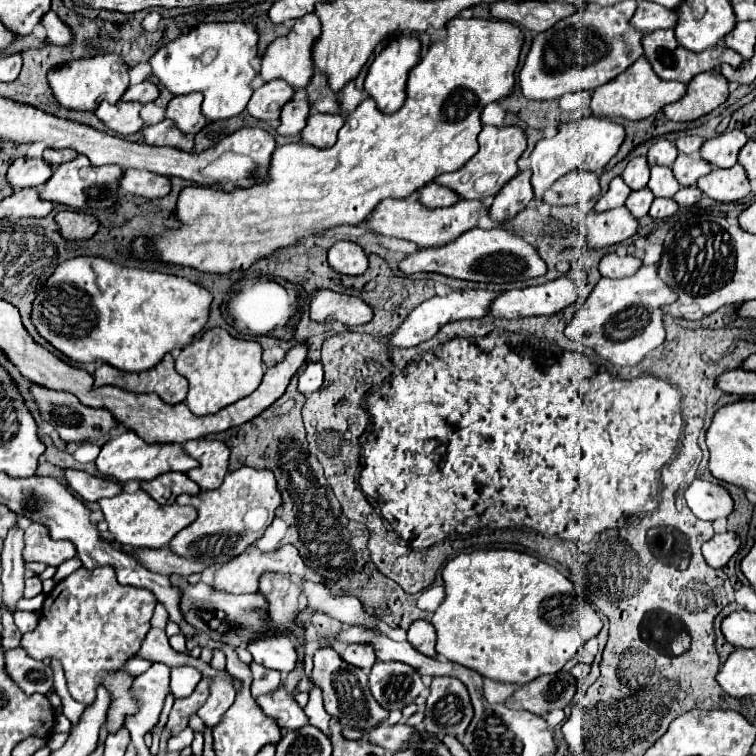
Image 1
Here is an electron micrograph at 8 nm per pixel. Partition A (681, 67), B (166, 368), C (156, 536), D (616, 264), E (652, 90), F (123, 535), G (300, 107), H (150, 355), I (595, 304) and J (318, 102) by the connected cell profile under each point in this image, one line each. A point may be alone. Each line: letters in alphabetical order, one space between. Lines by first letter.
A
B
C F
D
E
G
H
I
J

